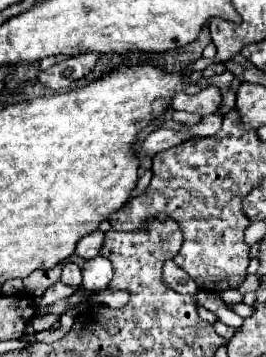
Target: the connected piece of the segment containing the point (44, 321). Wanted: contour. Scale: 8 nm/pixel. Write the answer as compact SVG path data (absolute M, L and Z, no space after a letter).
M45 314L44 316L36 316L29 323L28 326L25 327L24 333L21 336L21 339L29 334L41 332L44 330L50 329L53 324L59 320L59 315Z

